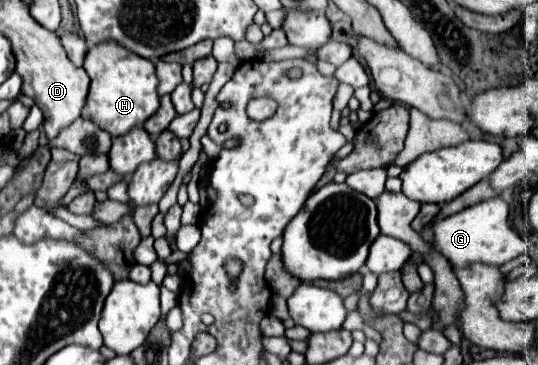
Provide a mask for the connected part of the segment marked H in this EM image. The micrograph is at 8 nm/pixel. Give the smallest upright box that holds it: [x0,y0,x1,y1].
[82,41,158,137]

